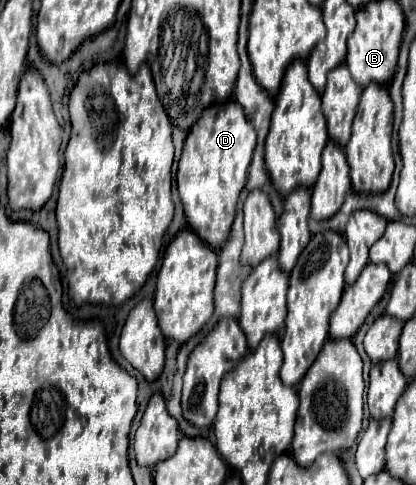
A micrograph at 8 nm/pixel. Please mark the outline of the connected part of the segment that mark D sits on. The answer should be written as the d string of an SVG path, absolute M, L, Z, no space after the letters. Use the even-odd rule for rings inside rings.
M234 100L208 106L186 136L180 158L180 176L176 174L178 192L188 224L212 248L220 248L228 240L254 146L256 132L250 126L242 106Z

